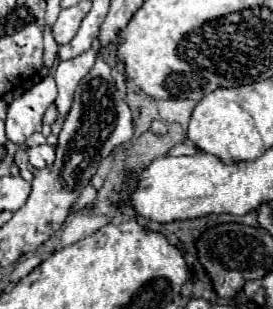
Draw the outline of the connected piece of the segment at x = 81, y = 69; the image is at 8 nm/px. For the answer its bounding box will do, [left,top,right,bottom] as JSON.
[53,32,99,118]

